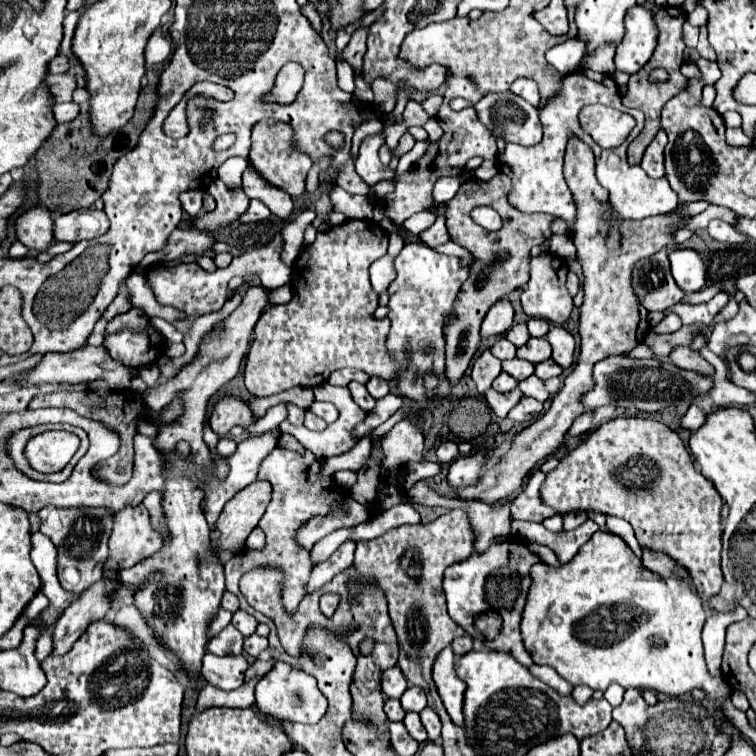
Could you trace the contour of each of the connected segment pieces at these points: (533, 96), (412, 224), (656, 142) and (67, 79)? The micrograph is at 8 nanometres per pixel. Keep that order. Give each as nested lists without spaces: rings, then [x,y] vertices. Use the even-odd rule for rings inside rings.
[[[518,78],[512,87],[510,87],[512,93],[523,97],[528,103],[531,103],[534,107],[537,107],[540,101],[540,95],[538,86],[535,81],[528,78]]]
[[[424,209],[416,215],[412,215],[410,219],[404,221],[404,229],[410,233],[410,235],[420,235],[424,229],[428,229],[432,223],[436,221],[434,213],[430,209]]]
[[[660,129],[658,135],[652,139],[652,143],[646,147],[644,157],[642,157],[642,169],[650,177],[662,177],[664,175],[664,147],[666,147],[666,133]]]
[[[46,75],[46,85],[54,103],[72,101],[72,91],[76,89],[76,81],[72,75]]]

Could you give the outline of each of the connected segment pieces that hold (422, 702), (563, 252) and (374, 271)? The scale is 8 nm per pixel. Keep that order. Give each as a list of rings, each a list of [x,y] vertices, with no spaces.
[[[408,687],[404,691],[404,695],[400,697],[400,703],[404,707],[404,711],[416,711],[420,713],[426,707],[426,695],[420,687]]]
[[[552,235],[550,237],[550,249],[554,249],[554,255],[558,255],[562,259],[570,259],[570,261],[576,259],[574,257],[576,249],[574,249],[574,245],[572,245],[568,235]]]
[[[384,255],[380,257],[372,267],[370,267],[370,281],[376,293],[384,293],[388,289],[388,283],[394,279],[394,267],[392,267],[392,257]]]

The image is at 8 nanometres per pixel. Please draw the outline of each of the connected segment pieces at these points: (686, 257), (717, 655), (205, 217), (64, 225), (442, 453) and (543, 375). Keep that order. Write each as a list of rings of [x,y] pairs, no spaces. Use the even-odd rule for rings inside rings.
[[[676,247],[670,251],[670,265],[676,283],[684,293],[696,293],[706,285],[706,265],[700,251]]]
[[[736,607],[734,613],[716,613],[710,615],[704,629],[701,632],[701,638],[704,647],[704,657],[708,672],[712,676],[721,676],[722,649],[725,646],[726,627],[734,621],[746,619],[748,613],[744,607]]]
[[[214,179],[214,183],[210,183],[208,193],[216,199],[218,205],[214,211],[200,213],[194,219],[194,229],[198,229],[198,231],[216,233],[216,231],[232,225],[236,219],[242,217],[242,213],[248,209],[248,203],[250,203],[250,199],[244,195],[242,189],[236,189],[230,193],[226,183],[222,183],[220,179]]]
[[[76,209],[54,219],[54,239],[76,243],[82,239],[94,239],[108,229],[108,219],[104,211],[96,209]]]
[[[446,441],[446,443],[442,443],[440,447],[438,447],[438,459],[442,461],[442,463],[450,463],[450,461],[454,461],[456,457],[458,457],[458,447],[456,447],[456,443],[452,443],[452,441]]]
[[[546,359],[542,363],[536,363],[536,371],[534,371],[534,375],[540,377],[542,381],[548,379],[548,377],[556,377],[560,373],[562,373],[562,367],[558,363],[554,363],[552,359]]]

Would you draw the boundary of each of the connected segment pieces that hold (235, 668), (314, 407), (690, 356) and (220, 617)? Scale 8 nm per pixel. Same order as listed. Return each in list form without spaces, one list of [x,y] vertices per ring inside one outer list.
[[[206,653],[202,659],[202,677],[224,691],[232,691],[244,683],[244,673],[248,669],[248,661],[244,655],[218,657]]]
[[[314,401],[310,407],[310,411],[314,411],[314,415],[322,417],[326,423],[334,423],[338,419],[338,409],[332,403],[322,403],[322,401]]]
[[[682,345],[674,347],[672,353],[668,355],[668,359],[670,359],[674,365],[682,367],[682,369],[698,371],[698,373],[704,373],[704,375],[712,375],[712,373],[714,373],[712,365],[710,365],[698,351],[692,351],[690,347],[682,347]]]
[[[220,609],[218,611],[218,615],[214,617],[214,621],[212,621],[212,625],[210,625],[210,635],[216,635],[218,633],[218,629],[224,629],[228,623],[230,623],[230,611],[224,611],[224,609]]]

